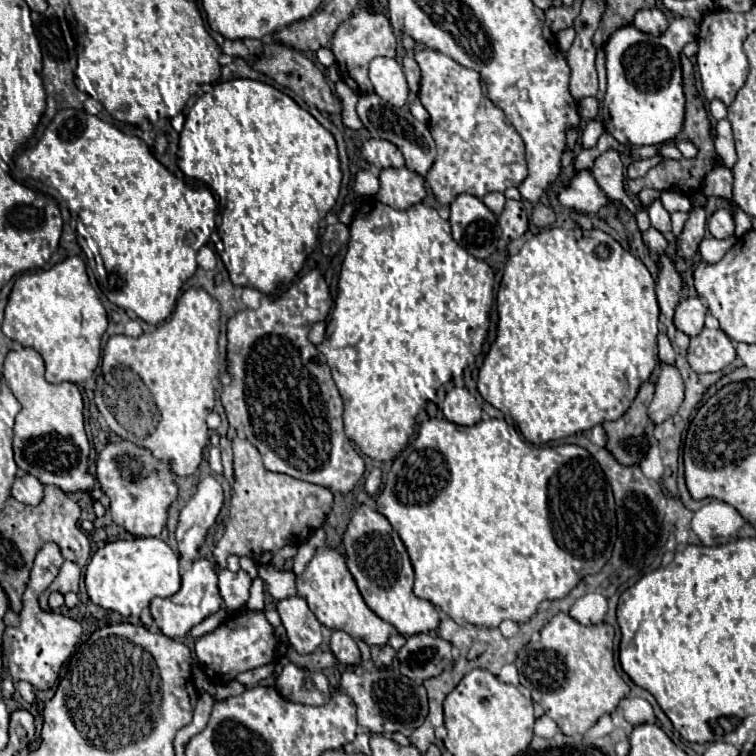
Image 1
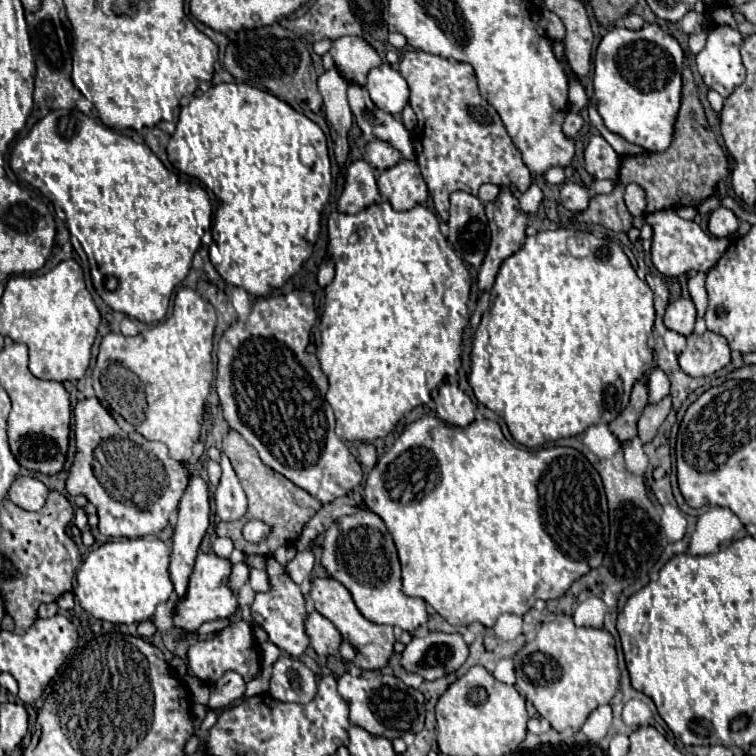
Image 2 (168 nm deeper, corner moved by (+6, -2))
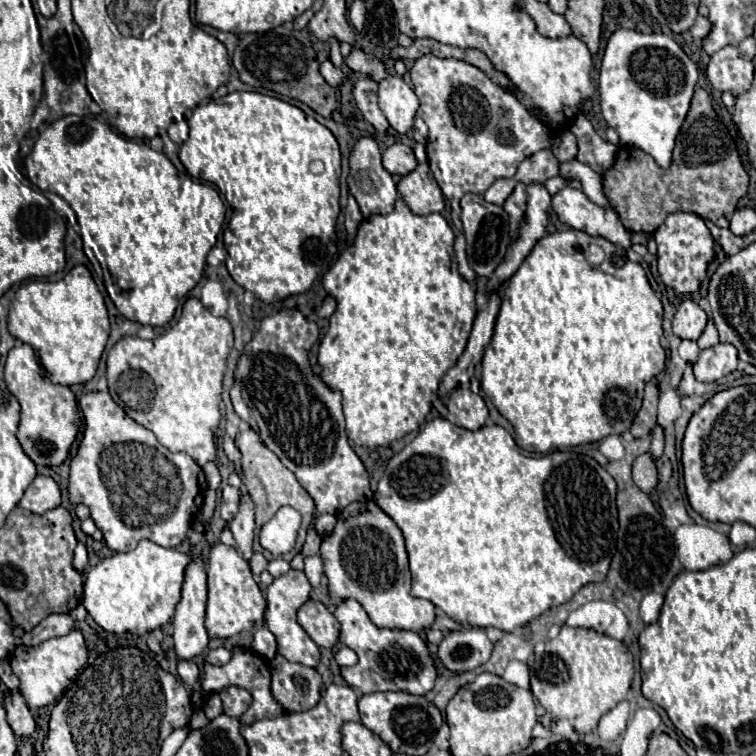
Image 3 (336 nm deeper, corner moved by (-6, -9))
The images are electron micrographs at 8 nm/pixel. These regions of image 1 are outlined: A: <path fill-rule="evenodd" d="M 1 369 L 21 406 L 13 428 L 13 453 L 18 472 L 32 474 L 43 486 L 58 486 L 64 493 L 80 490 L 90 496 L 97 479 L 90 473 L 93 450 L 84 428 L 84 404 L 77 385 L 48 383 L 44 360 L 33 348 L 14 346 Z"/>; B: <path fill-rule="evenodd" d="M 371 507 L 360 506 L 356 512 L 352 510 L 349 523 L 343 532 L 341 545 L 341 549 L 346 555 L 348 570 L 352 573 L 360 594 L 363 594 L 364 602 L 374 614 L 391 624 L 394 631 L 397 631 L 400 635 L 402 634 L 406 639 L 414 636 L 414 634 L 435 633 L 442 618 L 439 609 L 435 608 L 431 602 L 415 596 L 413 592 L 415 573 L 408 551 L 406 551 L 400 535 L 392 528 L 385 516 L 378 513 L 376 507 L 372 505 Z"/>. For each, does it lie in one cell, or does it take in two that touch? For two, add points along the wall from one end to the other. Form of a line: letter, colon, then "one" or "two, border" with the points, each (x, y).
A: one
B: one

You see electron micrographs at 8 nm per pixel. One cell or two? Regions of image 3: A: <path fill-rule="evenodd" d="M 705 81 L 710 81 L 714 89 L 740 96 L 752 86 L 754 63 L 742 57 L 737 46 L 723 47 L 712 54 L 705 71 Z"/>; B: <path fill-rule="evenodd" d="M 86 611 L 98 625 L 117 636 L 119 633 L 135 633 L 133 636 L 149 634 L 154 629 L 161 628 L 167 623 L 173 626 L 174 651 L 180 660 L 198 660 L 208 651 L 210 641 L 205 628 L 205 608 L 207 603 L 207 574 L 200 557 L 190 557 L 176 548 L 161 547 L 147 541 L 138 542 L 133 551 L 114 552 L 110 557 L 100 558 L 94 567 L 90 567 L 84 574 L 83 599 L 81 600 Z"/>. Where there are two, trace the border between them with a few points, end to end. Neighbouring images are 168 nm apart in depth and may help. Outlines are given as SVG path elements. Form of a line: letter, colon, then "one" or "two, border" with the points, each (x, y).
A: one
B: two, border (190, 560), (185, 566), (180, 598), (175, 605), (171, 621)

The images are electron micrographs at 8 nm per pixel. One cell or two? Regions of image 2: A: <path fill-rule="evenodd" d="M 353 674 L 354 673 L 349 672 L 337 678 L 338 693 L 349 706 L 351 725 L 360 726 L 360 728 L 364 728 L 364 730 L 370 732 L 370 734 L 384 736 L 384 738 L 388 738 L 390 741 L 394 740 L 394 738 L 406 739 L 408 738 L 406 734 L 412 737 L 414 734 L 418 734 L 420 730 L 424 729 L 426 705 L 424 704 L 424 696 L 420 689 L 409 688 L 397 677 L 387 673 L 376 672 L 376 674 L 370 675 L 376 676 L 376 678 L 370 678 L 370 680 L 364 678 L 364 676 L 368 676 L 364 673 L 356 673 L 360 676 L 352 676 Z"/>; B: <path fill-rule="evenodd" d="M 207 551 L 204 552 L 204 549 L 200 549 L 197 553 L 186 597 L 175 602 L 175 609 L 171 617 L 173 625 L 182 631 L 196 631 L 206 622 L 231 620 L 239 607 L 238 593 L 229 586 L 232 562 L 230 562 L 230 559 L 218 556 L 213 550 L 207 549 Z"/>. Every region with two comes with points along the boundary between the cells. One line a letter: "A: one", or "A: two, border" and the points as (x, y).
A: one
B: one

